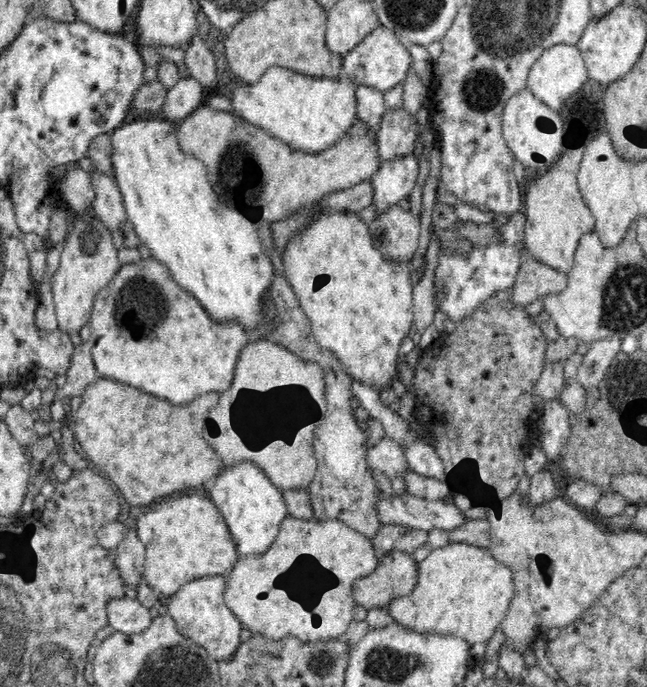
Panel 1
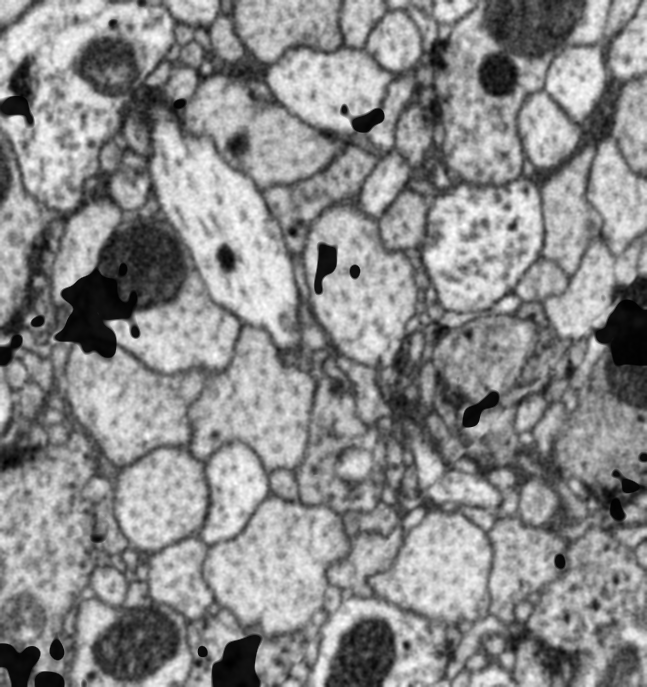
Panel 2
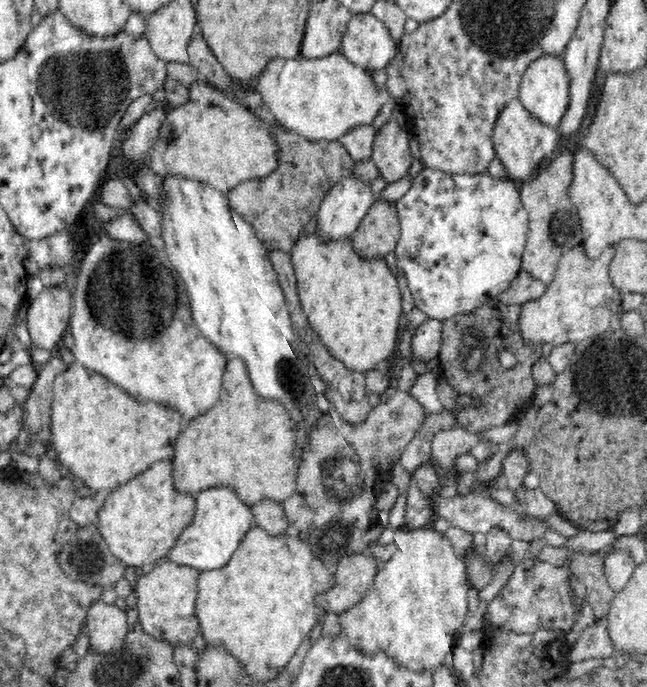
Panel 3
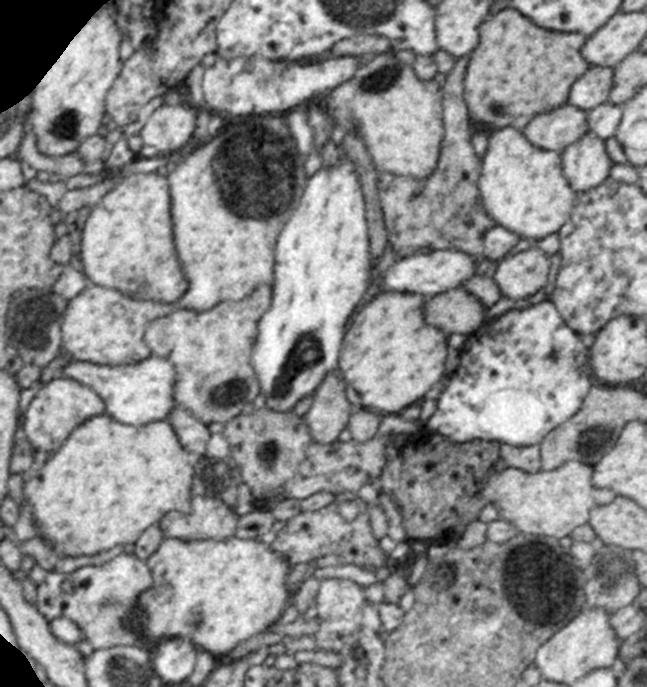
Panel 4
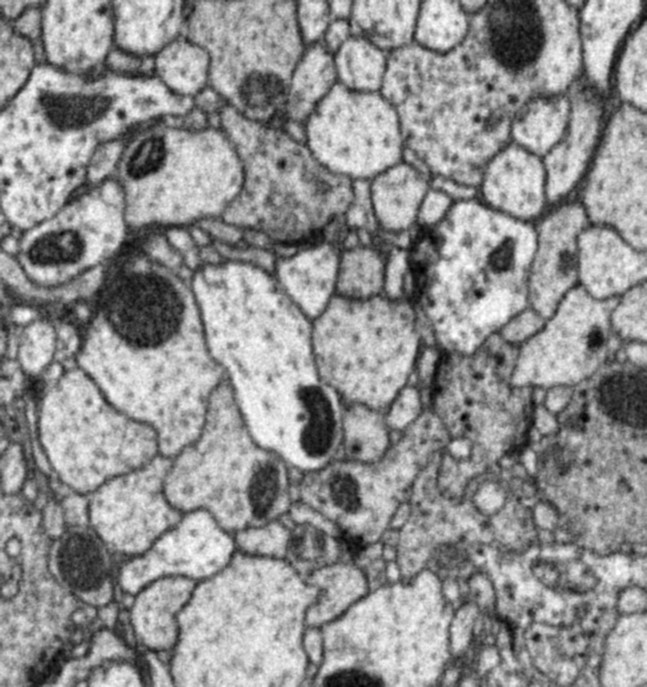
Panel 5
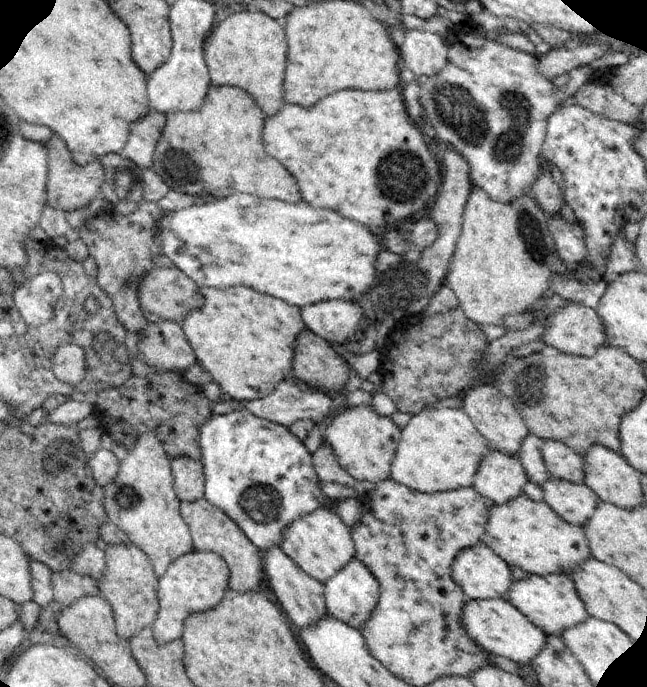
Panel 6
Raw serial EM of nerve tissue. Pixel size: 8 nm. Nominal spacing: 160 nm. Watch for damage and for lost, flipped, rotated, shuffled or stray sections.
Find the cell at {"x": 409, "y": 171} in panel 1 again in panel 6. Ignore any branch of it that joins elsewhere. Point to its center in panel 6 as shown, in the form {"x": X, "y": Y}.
{"x": 338, "y": 322}

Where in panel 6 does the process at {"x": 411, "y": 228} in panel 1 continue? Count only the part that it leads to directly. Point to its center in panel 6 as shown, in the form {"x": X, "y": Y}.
{"x": 316, "y": 362}

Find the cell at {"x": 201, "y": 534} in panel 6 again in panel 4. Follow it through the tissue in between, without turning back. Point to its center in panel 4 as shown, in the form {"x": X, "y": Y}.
{"x": 586, "y": 437}

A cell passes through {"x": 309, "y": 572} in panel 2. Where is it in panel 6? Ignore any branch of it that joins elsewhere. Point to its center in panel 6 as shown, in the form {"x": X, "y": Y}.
{"x": 61, "y": 57}

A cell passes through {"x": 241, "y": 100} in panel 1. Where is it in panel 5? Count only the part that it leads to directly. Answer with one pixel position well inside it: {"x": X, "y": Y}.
{"x": 357, "y": 134}

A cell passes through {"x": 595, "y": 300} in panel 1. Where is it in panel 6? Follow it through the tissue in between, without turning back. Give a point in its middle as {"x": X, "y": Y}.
{"x": 139, "y": 501}

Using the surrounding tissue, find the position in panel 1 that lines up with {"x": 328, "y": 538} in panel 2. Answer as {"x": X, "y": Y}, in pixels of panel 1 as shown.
{"x": 347, "y": 571}

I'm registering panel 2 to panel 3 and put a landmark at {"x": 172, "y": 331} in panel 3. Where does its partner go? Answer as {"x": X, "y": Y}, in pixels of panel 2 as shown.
{"x": 187, "y": 315}

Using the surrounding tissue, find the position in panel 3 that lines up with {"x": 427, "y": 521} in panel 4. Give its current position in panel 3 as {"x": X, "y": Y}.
{"x": 498, "y": 416}

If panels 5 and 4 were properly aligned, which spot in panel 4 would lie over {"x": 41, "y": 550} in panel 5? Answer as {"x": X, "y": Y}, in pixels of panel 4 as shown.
{"x": 10, "y": 289}

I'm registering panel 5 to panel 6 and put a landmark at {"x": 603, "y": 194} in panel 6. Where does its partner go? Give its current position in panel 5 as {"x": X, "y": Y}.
{"x": 59, "y": 139}

